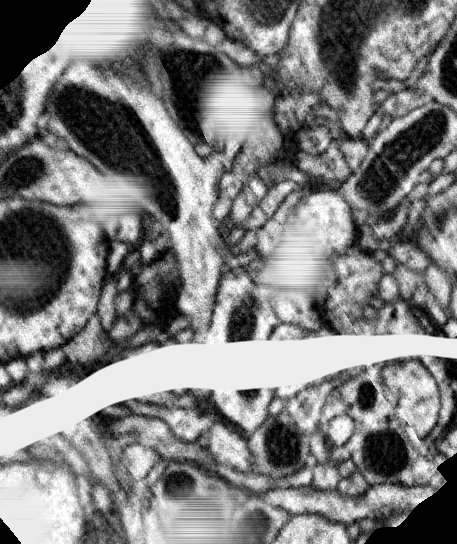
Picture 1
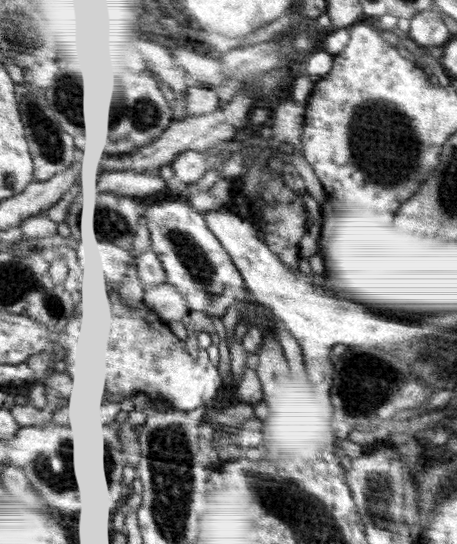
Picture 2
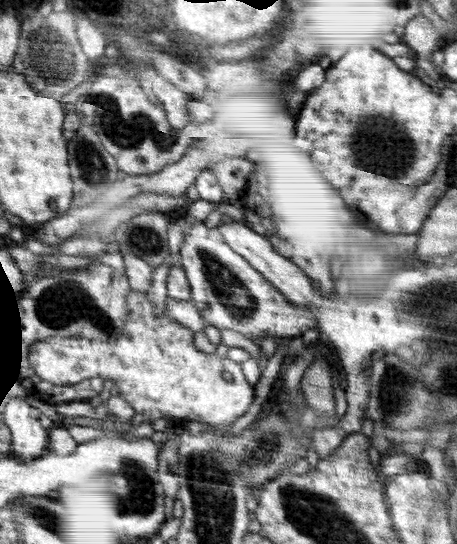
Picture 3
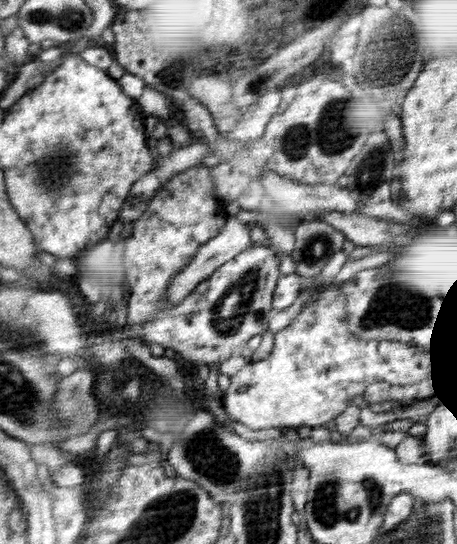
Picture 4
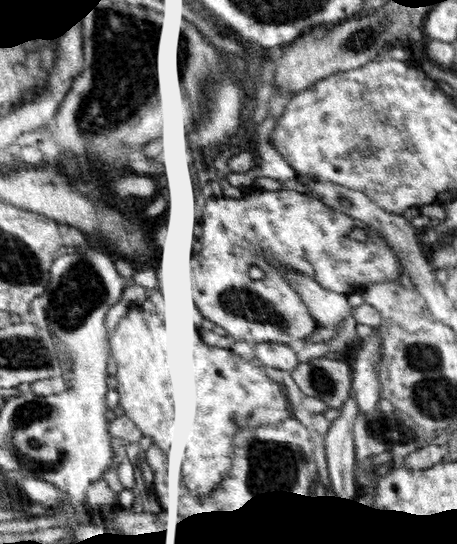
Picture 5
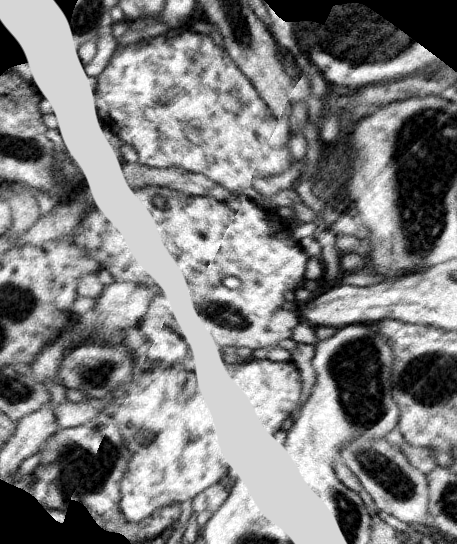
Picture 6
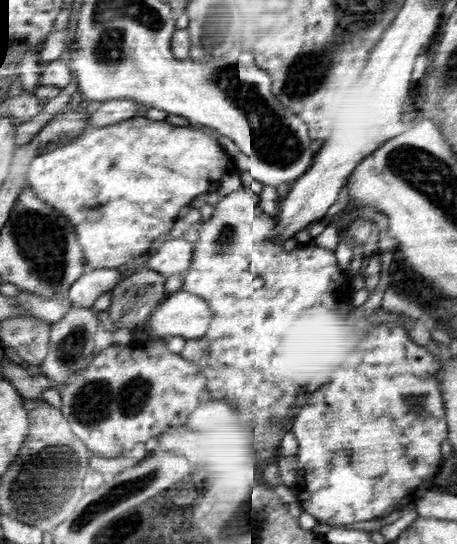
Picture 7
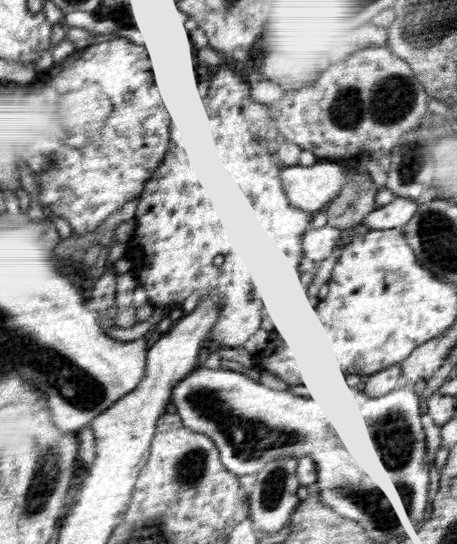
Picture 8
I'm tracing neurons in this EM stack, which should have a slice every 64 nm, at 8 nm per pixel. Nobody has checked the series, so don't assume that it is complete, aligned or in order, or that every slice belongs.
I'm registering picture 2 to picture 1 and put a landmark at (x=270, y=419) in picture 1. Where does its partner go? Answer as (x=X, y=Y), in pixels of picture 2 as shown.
(x=134, y=231)

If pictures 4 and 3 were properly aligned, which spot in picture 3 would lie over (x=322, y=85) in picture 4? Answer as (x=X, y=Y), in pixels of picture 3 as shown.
(x=113, y=79)

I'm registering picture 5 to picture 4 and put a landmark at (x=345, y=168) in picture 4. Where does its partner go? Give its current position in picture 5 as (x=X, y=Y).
(x=400, y=406)

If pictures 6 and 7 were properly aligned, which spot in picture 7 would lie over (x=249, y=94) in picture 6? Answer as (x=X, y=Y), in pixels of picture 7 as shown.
(x=433, y=400)

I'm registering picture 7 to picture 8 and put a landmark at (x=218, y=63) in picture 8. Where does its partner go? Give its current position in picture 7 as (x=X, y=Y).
(x=267, y=473)

